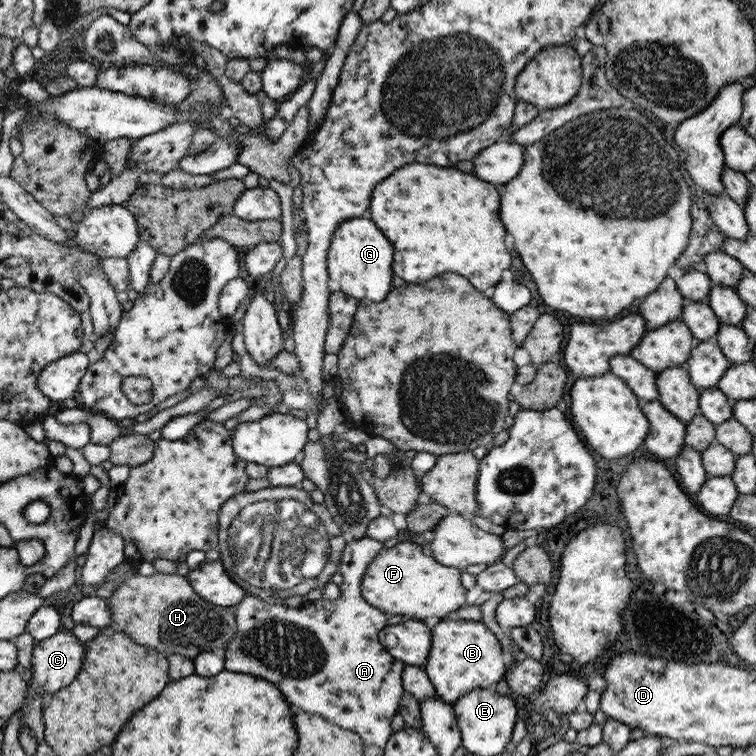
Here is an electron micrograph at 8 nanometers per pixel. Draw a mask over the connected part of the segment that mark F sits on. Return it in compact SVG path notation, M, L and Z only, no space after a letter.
M401 541L391 548L383 548L367 566L360 585L361 597L366 602L393 615L423 621L434 618L443 621L465 604L465 591L460 584L458 569L443 566L433 557L421 553L411 541Z

